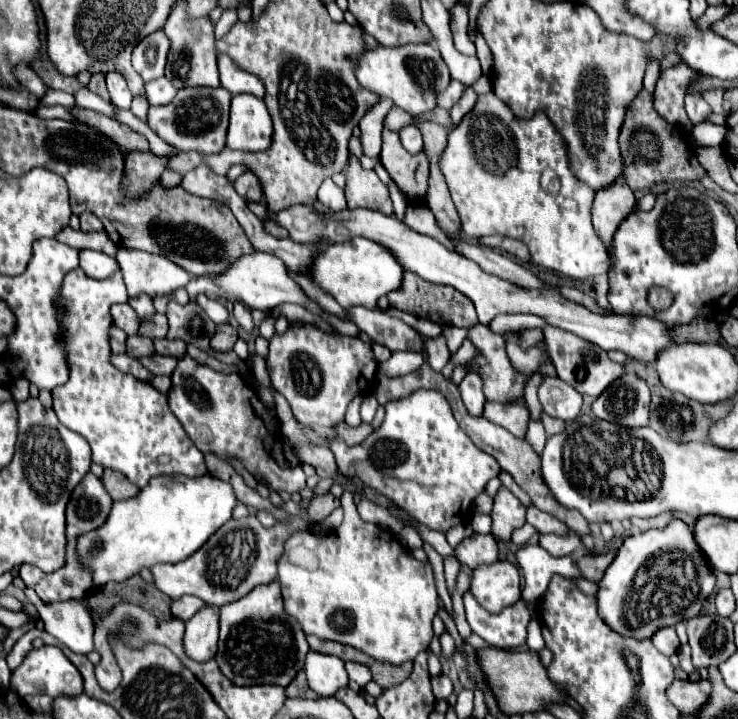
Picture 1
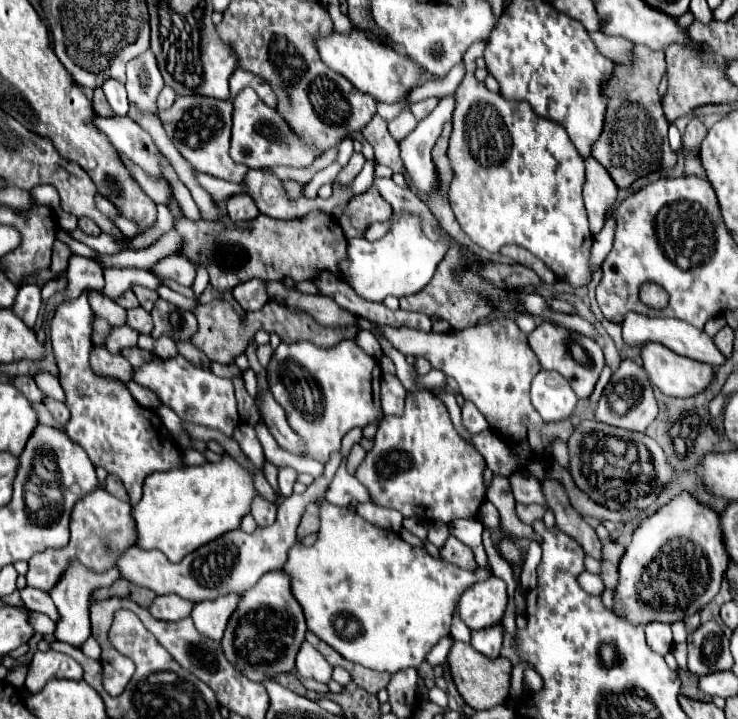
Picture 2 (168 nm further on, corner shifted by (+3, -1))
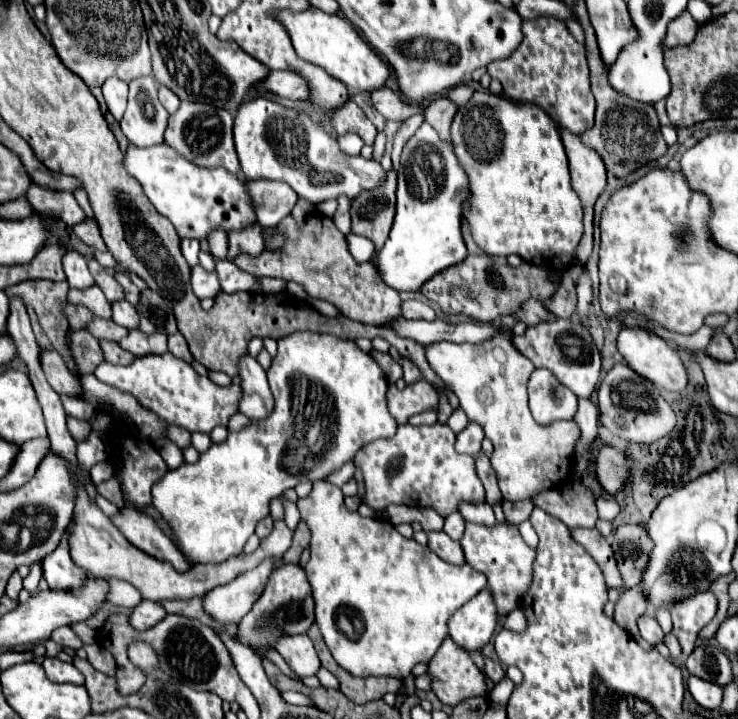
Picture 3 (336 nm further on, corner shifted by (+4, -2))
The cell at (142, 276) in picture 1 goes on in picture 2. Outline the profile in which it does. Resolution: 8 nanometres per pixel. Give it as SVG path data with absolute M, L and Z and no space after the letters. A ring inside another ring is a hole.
M168 255L168 257L162 257L160 261L156 261L150 267L150 273L154 273L160 279L170 279L170 281L176 281L180 285L190 287L192 281L194 281L196 269L186 257L182 257L182 255Z

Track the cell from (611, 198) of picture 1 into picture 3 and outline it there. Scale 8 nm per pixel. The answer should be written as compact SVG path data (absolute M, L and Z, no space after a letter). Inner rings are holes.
M559 128L559 134L561 134L561 140L563 140L563 146L565 146L565 152L567 152L567 158L569 158L569 170L571 170L571 184L573 184L573 190L577 192L577 196L581 198L583 202L583 212L585 212L585 218L583 218L583 224L585 224L585 232L583 232L583 238L577 246L577 252L573 254L573 258L581 264L587 262L587 258L591 256L591 250L593 250L593 204L597 200L597 196L605 190L607 186L607 176L605 176L605 164L601 160L601 156L597 152L593 152L593 148L581 144L579 136L577 134L571 134L569 130L565 128Z

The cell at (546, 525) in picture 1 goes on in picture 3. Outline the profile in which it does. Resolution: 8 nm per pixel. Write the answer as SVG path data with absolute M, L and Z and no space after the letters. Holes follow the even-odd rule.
M521 500L521 502L503 502L503 510L505 510L505 520L509 524L521 524L523 520L527 520L531 516L533 510L533 502L531 500Z

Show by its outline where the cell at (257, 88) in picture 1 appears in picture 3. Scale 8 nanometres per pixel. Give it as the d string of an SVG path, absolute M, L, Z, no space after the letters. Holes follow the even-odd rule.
M273 70L263 82L259 82L255 86L257 90L269 90L277 96L289 98L289 100L307 100L309 98L309 84L305 82L305 78L301 78L295 72L277 72Z

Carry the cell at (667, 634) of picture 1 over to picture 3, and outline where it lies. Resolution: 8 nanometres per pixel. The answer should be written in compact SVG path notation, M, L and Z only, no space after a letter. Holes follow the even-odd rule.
M645 612L639 620L637 620L637 626L639 626L639 634L649 642L649 644L659 644L663 642L663 630L659 626L659 622L653 618L651 612Z

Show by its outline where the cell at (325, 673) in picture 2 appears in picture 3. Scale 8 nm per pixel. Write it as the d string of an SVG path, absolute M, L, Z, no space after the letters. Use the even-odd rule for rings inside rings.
M307 634L301 636L281 636L277 640L275 650L285 658L289 668L299 676L315 676L321 662L313 648L313 642Z

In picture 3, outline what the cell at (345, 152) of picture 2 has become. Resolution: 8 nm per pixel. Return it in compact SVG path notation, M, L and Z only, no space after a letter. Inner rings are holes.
M345 134L345 136L339 136L339 146L345 154L357 156L363 148L363 140L357 134Z

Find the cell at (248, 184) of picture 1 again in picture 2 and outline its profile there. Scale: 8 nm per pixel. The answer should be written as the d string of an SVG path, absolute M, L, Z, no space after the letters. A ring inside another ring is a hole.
M234 195L226 203L228 217L232 221L250 221L258 217L258 207L254 207L252 199L248 195Z

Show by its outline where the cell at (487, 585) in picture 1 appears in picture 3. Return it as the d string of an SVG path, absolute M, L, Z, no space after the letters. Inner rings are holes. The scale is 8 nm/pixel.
M489 590L479 592L449 618L449 638L463 650L481 650L497 626L497 608Z

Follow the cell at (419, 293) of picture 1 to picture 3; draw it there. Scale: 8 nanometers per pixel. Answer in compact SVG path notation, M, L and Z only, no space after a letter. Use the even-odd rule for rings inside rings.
M467 256L461 264L445 268L433 280L427 280L421 288L431 304L437 304L445 314L467 314L479 322L491 322L499 316L513 314L525 300L547 300L559 288L559 282L549 280L545 268L535 268L533 264L521 264L513 268L499 256Z

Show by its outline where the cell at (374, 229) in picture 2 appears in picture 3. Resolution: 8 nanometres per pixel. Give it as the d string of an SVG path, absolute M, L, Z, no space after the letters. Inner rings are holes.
M349 234L347 236L347 244L349 244L349 252L351 256L361 264L361 262L367 262L373 254L373 244L367 240L367 238L361 238L361 236L355 236L355 234Z

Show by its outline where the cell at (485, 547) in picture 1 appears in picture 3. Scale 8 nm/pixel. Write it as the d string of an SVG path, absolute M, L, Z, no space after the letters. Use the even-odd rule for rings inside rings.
M427 532L427 536L429 536L429 548L439 558L443 558L445 562L455 564L455 566L465 564L465 558L463 558L463 552L461 552L459 542L451 540L445 532Z

